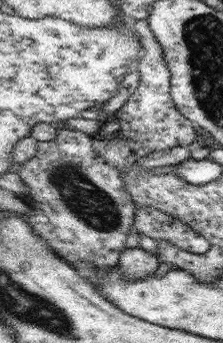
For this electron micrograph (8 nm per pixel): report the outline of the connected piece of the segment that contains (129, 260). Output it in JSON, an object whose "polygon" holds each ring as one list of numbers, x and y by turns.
{"polygon":[[141,247,126,248,118,260,119,271,123,279,145,279,154,274,159,265,157,255]]}

